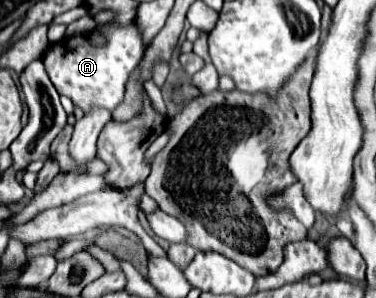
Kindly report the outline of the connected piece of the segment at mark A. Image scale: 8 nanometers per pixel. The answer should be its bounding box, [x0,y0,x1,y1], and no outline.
[43,23,143,111]

